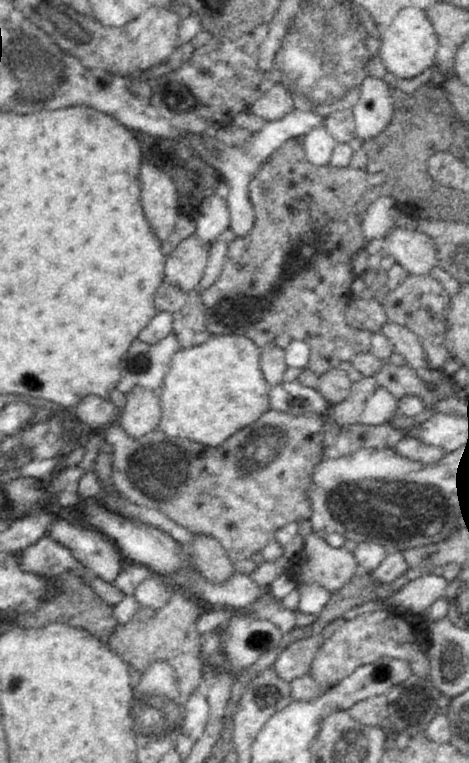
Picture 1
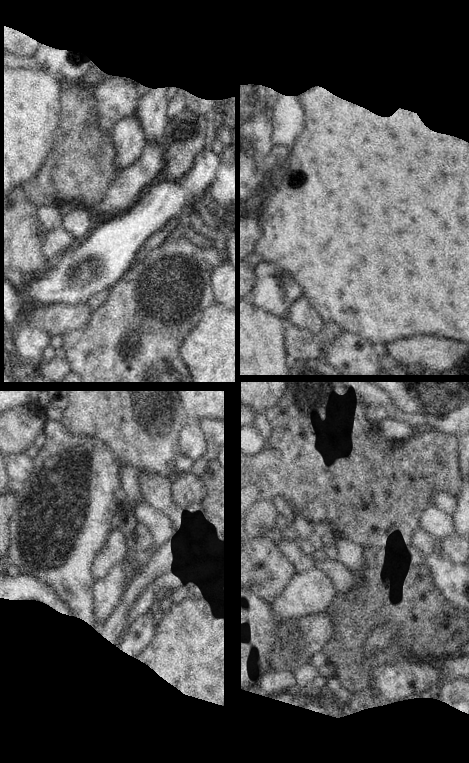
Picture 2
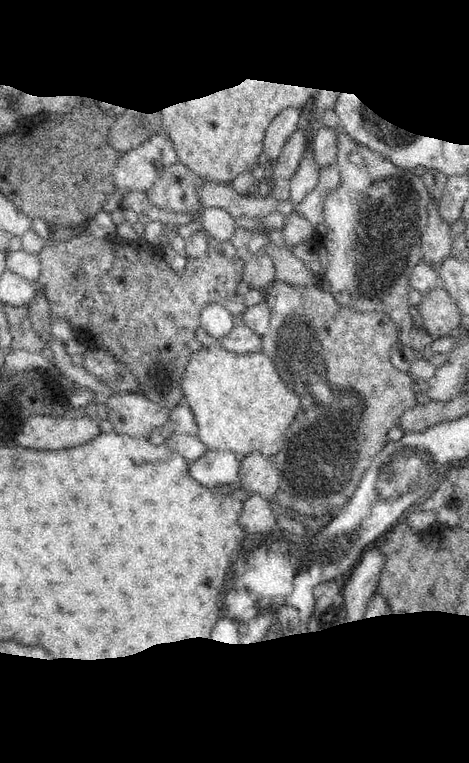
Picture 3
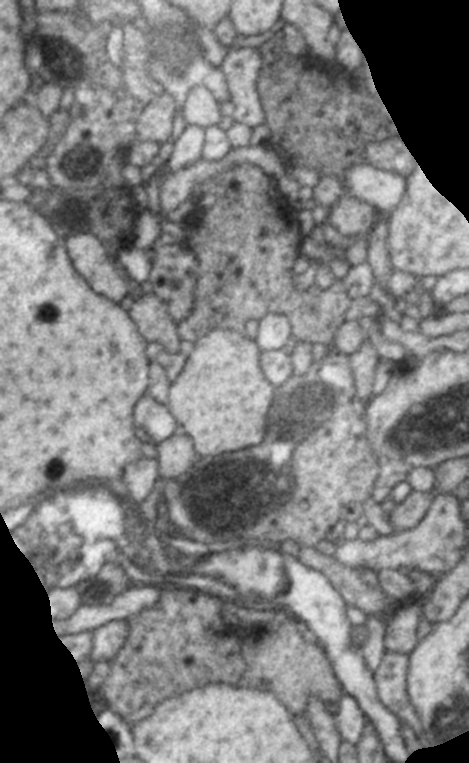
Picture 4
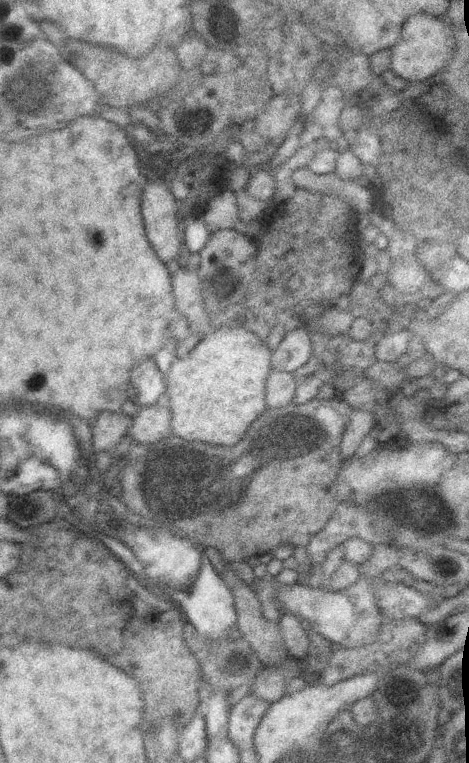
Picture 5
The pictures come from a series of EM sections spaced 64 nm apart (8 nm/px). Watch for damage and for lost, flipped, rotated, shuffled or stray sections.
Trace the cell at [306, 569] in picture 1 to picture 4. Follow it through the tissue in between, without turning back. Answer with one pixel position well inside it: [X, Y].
[407, 515]

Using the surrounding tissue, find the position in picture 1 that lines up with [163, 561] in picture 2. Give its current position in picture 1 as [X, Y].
[415, 390]

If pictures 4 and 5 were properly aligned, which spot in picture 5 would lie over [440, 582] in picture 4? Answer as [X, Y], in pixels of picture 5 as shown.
[332, 651]

